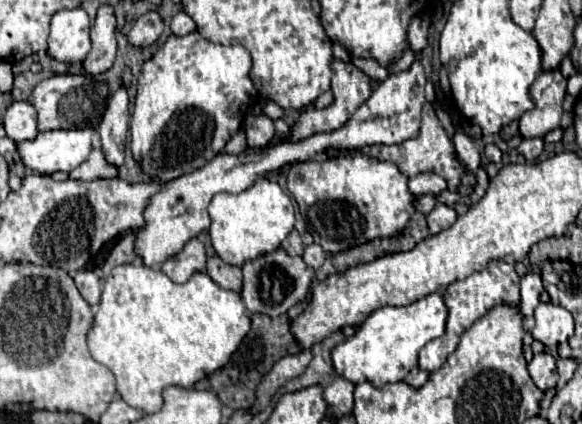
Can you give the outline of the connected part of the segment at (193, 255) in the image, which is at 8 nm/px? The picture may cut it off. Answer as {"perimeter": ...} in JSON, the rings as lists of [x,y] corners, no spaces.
{"perimeter":[[[192,238],[182,252],[162,264],[162,272],[176,284],[184,284],[196,272],[206,272],[206,248],[198,238]]]}

